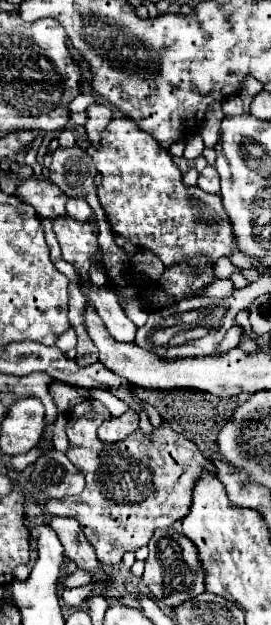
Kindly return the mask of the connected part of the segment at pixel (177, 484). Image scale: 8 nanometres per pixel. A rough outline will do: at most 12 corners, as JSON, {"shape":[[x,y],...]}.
{"shape":[[109,410],[67,418],[77,496],[47,500],[75,518],[101,564],[119,564],[191,508],[217,468],[167,422],[97,438]]}

